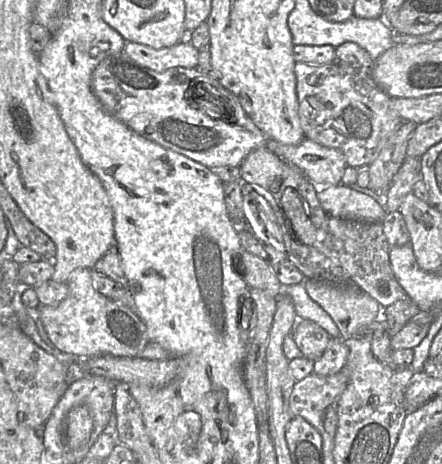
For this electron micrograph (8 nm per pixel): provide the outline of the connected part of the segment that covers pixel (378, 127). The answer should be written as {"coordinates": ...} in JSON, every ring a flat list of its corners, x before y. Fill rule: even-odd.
{"coordinates":[[345,42,336,48,332,62,323,65,296,62,296,93,298,115,306,138,343,153,348,166,356,169,374,162,387,139,401,124,401,117,392,109,392,98,384,92,372,77,374,60,369,53,354,42]]}

